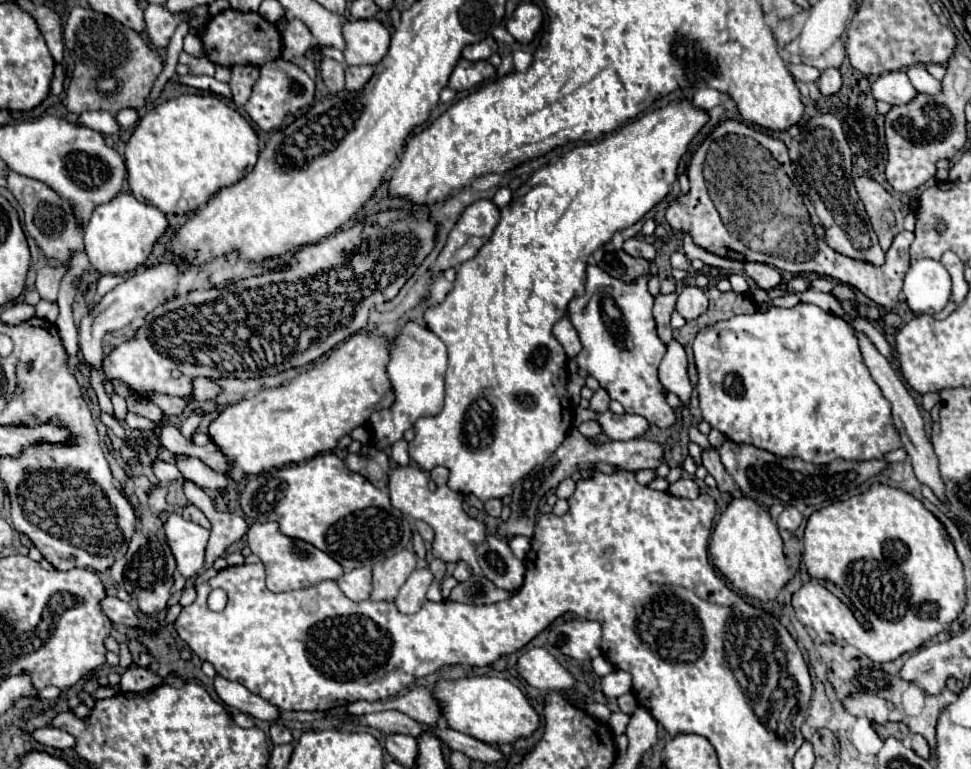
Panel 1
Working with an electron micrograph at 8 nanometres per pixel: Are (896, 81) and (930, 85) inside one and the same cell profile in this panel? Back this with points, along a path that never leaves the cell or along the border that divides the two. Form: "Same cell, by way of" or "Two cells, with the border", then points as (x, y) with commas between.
Two cells, with the border (906, 70), (906, 74), (908, 75), (910, 82), (912, 82), (912, 86), (914, 86), (914, 88), (919, 93)

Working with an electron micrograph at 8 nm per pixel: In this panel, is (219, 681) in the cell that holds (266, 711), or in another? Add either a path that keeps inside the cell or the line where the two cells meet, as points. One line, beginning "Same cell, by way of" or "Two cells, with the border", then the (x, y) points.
Same cell, by way of (255, 709)

